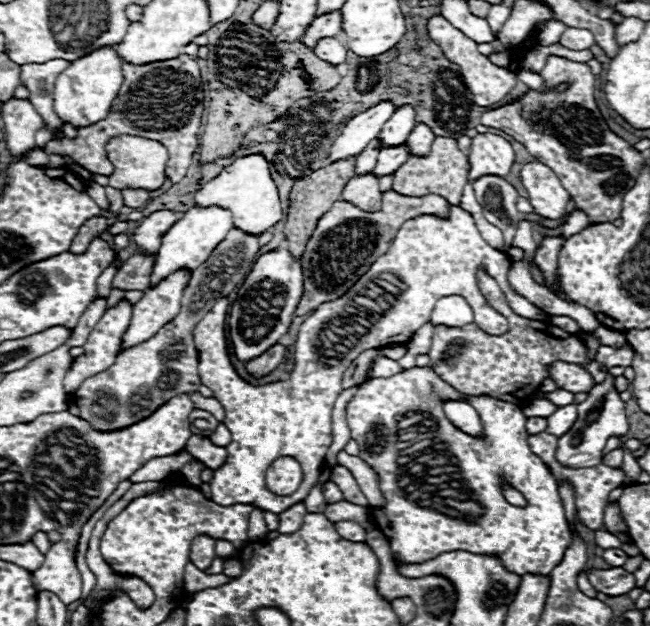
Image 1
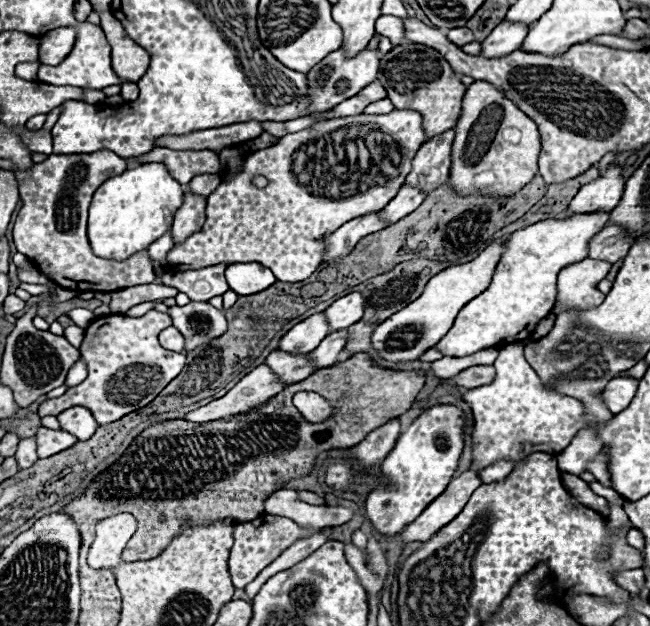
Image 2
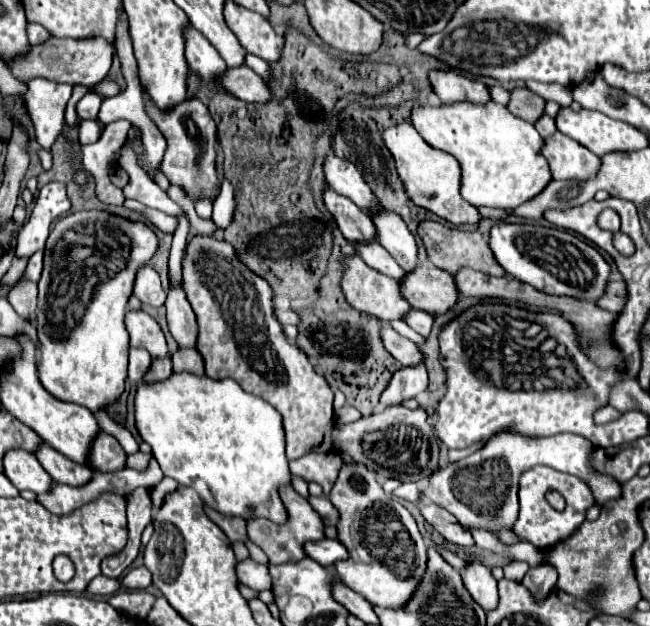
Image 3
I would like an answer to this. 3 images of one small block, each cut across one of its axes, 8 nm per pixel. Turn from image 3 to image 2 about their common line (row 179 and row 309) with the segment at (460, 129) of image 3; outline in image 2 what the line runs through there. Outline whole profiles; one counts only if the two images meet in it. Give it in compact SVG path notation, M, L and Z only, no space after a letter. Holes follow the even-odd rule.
M606 212L576 214L576 216L566 218L566 220L542 220L542 222L536 222L532 226L526 226L526 228L512 232L510 238L504 242L504 252L498 260L498 266L494 268L494 276L490 280L490 286L482 294L472 298L460 310L450 332L434 348L440 350L444 356L470 356L470 354L484 350L484 348L504 346L510 342L520 342L520 340L530 338L532 332L536 330L538 322L544 320L554 306L558 272L562 268L566 268L568 264L576 264L588 256L588 242L596 232L600 232L608 224L608 216L610 214L606 214Z

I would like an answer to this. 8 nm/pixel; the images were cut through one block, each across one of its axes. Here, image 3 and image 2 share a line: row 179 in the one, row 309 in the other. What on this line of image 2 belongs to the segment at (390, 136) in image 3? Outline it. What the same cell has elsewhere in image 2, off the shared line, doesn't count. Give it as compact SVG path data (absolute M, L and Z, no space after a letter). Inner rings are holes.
M506 236L492 242L472 262L450 266L438 272L436 276L432 276L432 280L428 280L428 284L424 286L424 292L414 302L410 302L400 312L392 314L388 320L378 324L372 334L372 346L378 352L378 356L388 362L414 362L428 348L432 348L448 332L448 328L452 328L454 318L458 316L460 308L464 308L468 300L476 298L480 292L486 290L486 286L492 280L496 262L500 260L504 240Z

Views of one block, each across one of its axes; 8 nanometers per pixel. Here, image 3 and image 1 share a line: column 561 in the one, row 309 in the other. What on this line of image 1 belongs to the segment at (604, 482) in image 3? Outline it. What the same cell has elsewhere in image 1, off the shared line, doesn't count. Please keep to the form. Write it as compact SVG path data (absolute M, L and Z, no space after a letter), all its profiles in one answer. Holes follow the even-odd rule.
M444 296L442 300L438 300L438 304L434 306L432 312L432 324L446 324L446 326L462 326L474 320L472 308L468 306L468 302L460 296Z

